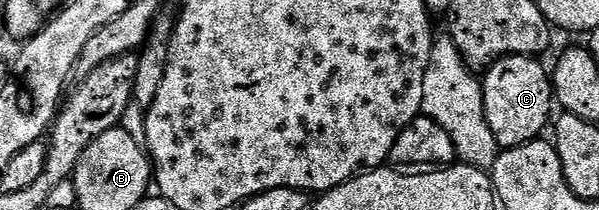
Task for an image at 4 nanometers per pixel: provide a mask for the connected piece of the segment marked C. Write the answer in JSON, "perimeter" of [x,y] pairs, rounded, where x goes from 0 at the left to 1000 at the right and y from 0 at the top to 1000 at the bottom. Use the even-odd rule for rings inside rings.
{"perimeter":[[[853,257],[850,276],[830,286],[806,357],[811,590],[818,590],[818,629],[825,629],[825,667],[831,667],[836,719],[896,671],[923,576],[922,376],[917,319],[902,295],[907,290],[895,267]]]}

